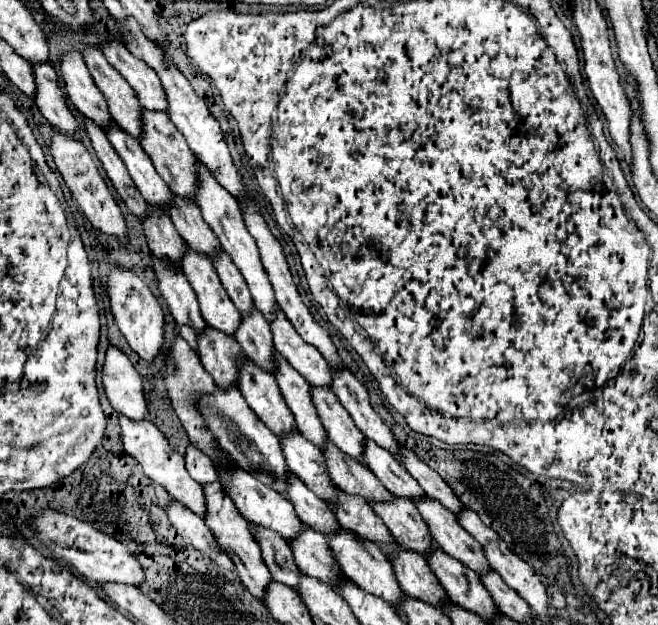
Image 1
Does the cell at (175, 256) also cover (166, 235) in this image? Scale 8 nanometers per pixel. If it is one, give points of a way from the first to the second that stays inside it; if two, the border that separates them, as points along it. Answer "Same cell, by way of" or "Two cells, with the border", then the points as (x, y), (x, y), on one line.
Same cell, by way of (173, 244)

